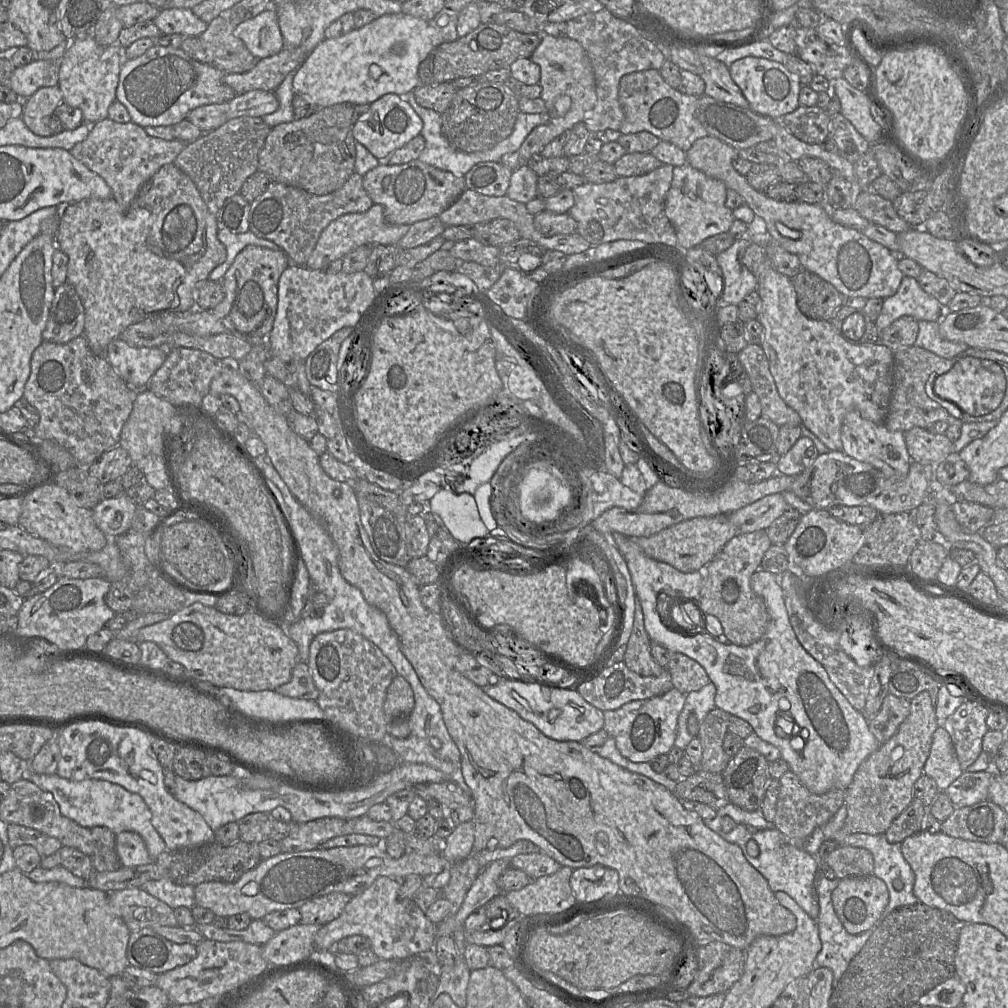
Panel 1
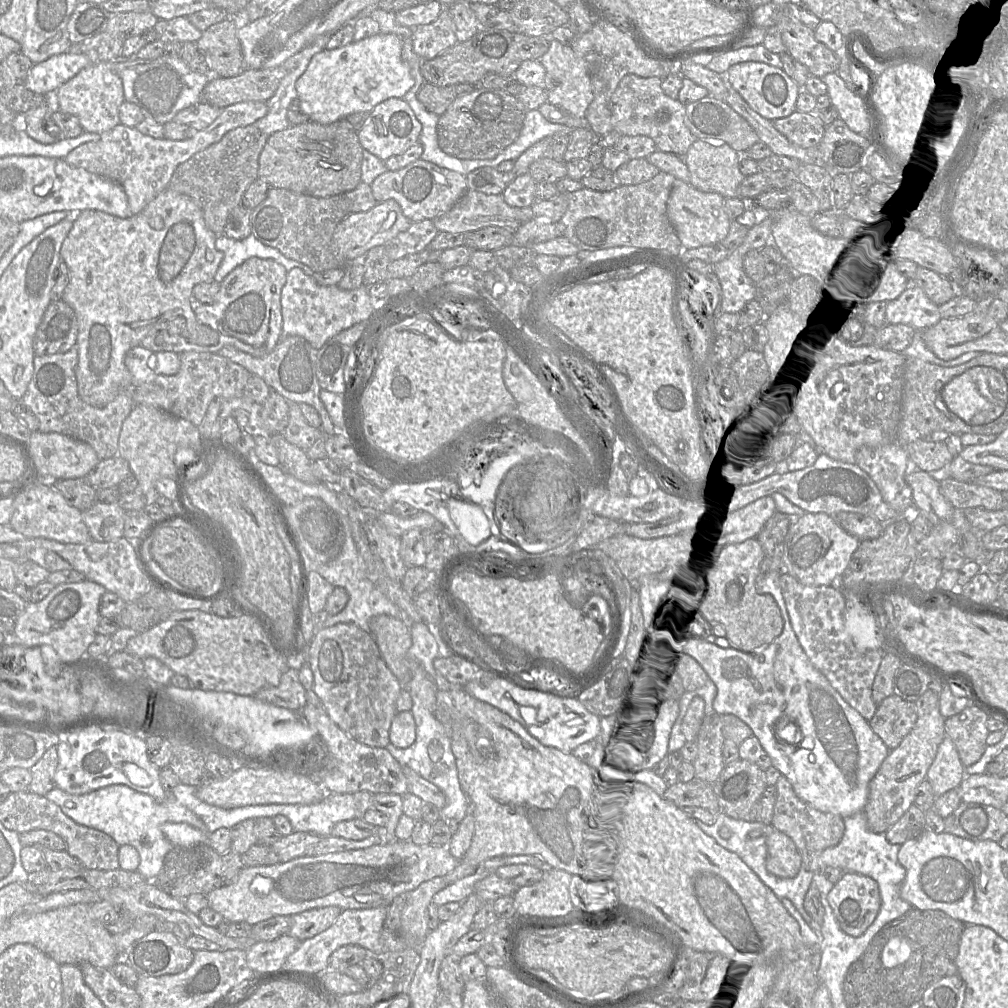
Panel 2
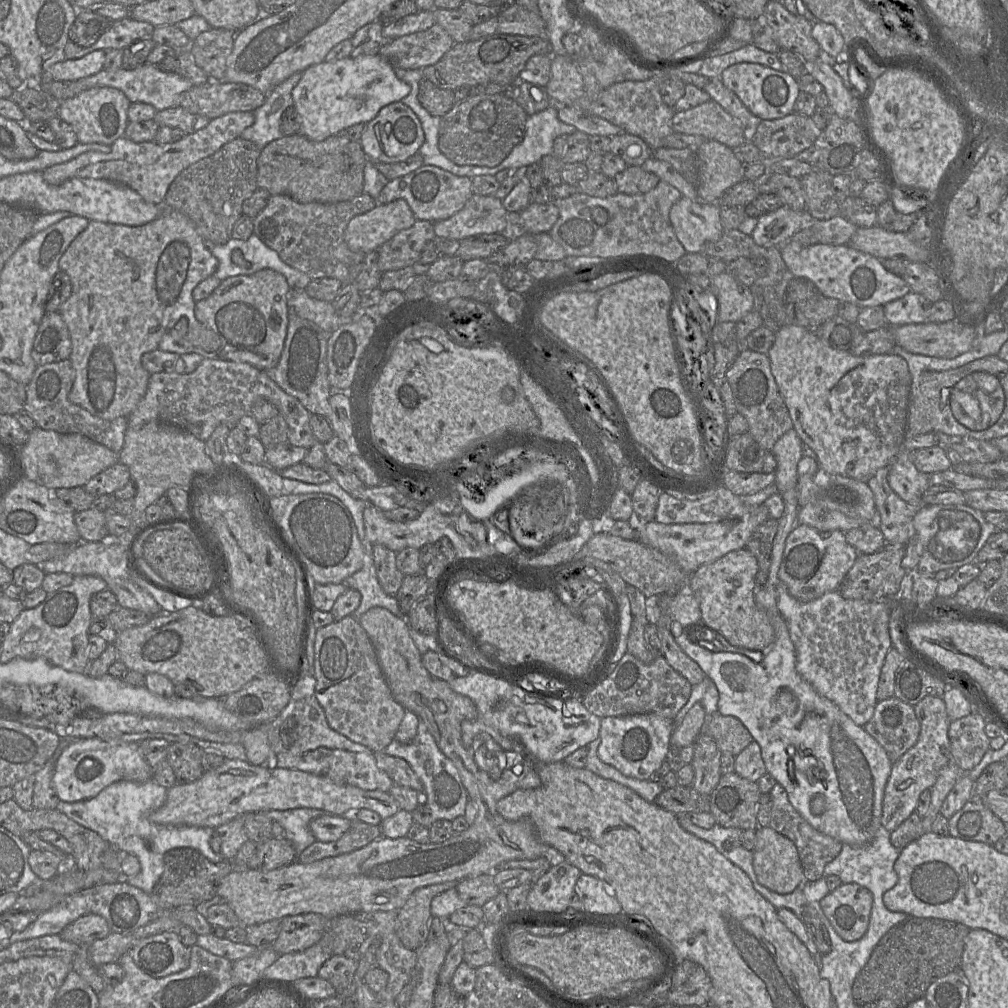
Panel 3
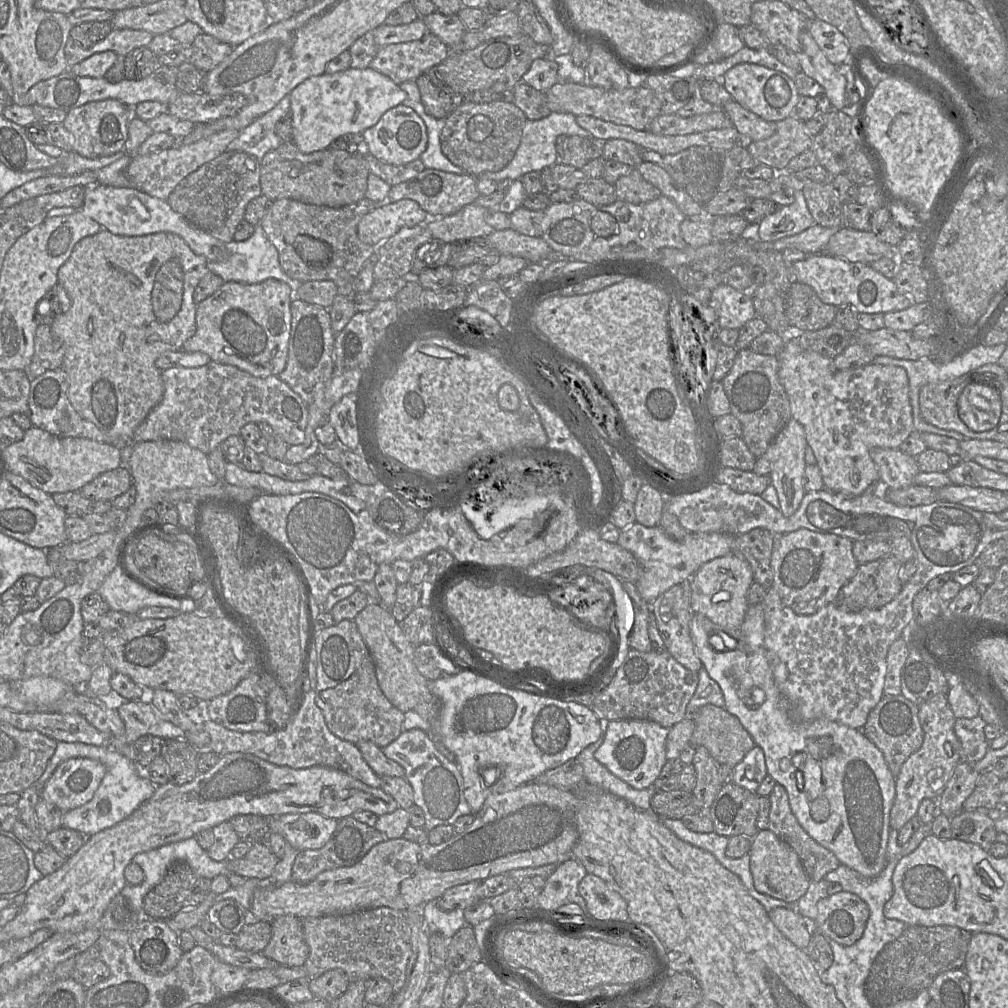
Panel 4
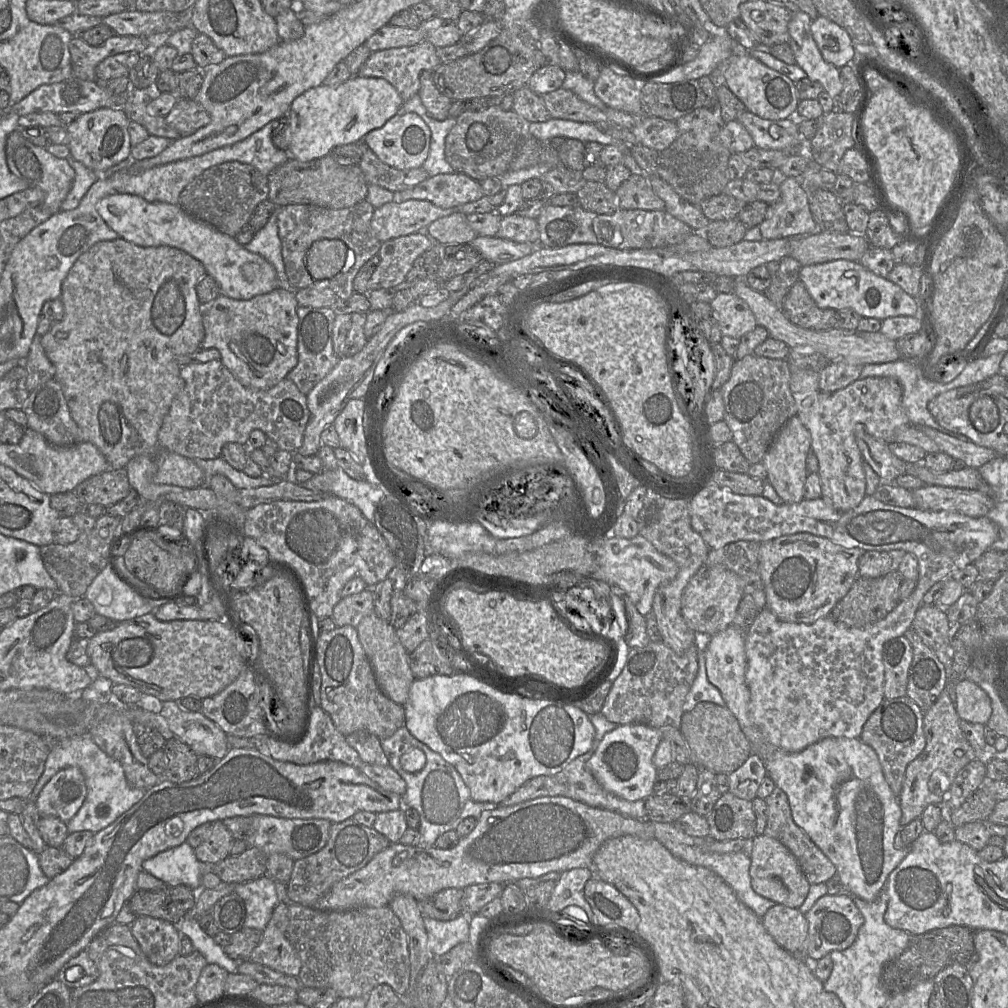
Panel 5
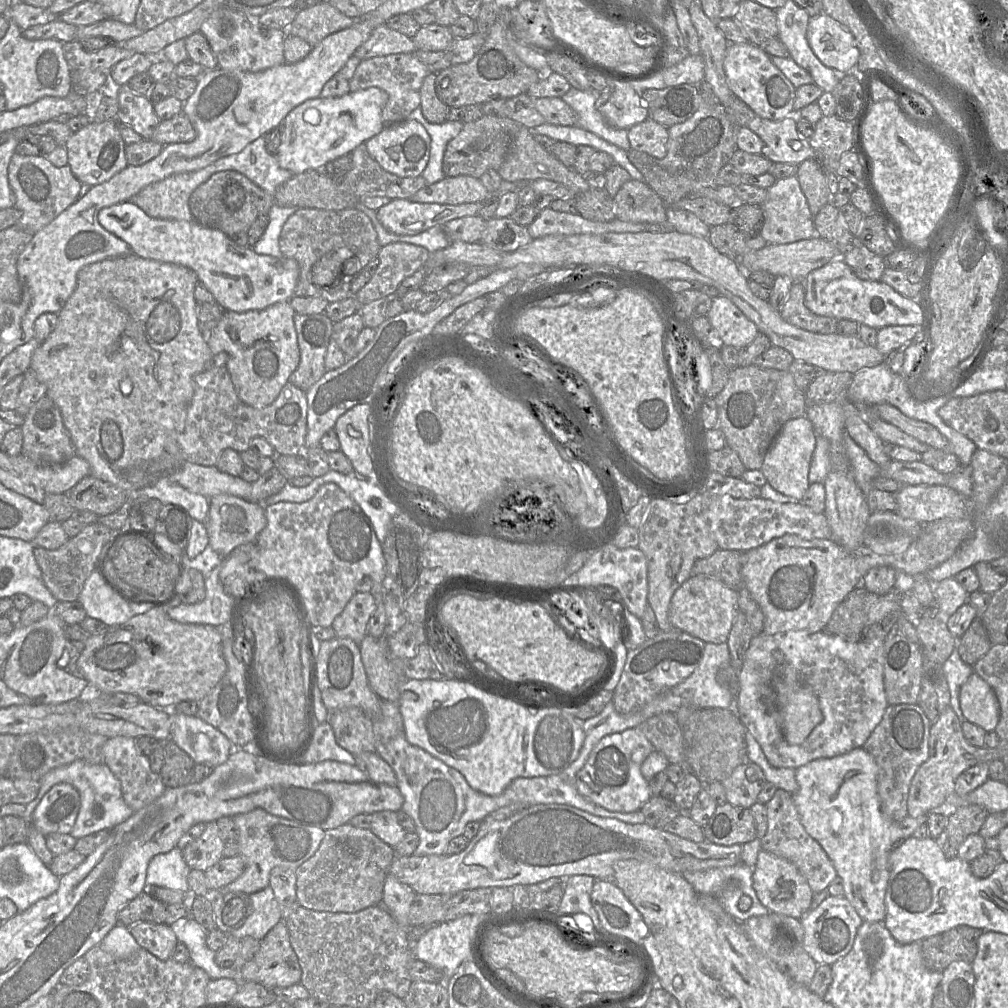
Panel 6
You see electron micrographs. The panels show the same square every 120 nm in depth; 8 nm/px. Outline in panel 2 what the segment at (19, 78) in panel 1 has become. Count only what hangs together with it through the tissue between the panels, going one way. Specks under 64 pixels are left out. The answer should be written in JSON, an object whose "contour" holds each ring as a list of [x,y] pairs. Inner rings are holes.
{"contour":[[[64,52],[53,55],[43,62],[34,64],[23,85],[34,93],[53,97],[61,85],[93,62],[94,57],[85,53]]]}

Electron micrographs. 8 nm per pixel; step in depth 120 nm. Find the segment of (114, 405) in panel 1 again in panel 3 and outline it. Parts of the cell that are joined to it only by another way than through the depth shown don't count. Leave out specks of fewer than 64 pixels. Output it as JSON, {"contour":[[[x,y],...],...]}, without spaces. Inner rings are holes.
{"contour":[[[68,359],[37,366],[27,385],[24,410],[34,419],[36,426],[63,434],[79,433],[119,454],[124,445],[128,417],[105,420],[90,414],[70,402],[68,395],[74,381],[74,371]]]}

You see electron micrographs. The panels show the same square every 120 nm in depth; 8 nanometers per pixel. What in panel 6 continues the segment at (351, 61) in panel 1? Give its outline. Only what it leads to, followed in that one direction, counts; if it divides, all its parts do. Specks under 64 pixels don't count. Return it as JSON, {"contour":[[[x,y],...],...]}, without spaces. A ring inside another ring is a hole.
{"contour":[[[371,87],[336,98],[317,97],[306,100],[292,109],[283,120],[283,142],[278,148],[277,159],[283,169],[293,174],[307,170],[322,170],[330,161],[350,154],[361,143],[365,143],[384,129],[382,110],[388,101],[388,94],[380,88]]]}

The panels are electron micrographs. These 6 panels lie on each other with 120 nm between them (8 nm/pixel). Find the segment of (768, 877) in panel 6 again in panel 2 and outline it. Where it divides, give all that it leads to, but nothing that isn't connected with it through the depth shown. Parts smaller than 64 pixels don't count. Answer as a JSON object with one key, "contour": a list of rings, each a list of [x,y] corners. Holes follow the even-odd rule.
{"contour":[[[776,828],[767,833],[766,869],[779,878],[793,878],[802,868],[801,855],[793,840]]]}

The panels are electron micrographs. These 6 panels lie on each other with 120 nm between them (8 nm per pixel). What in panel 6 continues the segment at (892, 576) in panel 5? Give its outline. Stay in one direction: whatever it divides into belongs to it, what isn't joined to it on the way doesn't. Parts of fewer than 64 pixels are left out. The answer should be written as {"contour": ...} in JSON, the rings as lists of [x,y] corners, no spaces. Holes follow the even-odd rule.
{"contour":[[[859,585],[834,610],[823,631],[848,642],[885,640],[901,615],[900,591],[896,587],[885,595],[877,595]]]}

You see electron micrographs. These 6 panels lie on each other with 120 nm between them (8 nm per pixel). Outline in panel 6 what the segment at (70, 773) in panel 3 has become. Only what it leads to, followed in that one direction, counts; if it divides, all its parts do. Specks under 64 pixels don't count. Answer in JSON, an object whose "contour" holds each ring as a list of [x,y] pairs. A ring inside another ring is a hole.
{"contour":[[[58,783],[43,796],[31,817],[31,825],[41,834],[70,834],[80,809],[80,795],[77,789],[69,783]]]}

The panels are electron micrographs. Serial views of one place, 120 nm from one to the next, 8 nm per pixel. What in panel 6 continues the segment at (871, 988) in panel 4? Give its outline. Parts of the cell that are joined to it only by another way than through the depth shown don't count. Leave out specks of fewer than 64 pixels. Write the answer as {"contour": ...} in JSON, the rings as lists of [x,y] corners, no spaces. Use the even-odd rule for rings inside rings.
{"contour":[[[956,926],[920,941],[925,968],[942,973],[953,962],[972,963],[977,954],[978,939],[984,932],[970,926]]]}

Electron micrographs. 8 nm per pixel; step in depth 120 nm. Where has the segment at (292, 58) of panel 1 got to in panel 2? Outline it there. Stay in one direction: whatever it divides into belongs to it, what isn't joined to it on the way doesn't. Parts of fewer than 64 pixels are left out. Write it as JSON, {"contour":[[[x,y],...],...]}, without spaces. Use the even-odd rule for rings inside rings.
{"contour":[[[283,66],[245,69],[233,77],[211,76],[202,92],[202,101],[223,109],[245,101],[269,100],[284,77]]]}

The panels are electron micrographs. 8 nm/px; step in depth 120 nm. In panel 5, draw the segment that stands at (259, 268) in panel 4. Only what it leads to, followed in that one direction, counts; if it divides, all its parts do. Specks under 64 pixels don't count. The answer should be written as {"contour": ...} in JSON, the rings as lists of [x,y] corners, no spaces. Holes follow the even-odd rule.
{"contour":[[[276,207],[265,226],[254,234],[252,240],[242,246],[249,252],[262,256],[274,266],[280,288],[295,292],[299,289],[295,289],[289,283],[284,269],[281,241],[278,236],[277,209],[278,207]]]}

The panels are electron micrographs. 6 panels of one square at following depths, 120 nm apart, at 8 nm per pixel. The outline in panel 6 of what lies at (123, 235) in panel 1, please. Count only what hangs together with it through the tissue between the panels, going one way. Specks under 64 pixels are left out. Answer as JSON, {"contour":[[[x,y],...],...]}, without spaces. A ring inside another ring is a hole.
{"contour":[[[133,253],[86,265],[78,272],[76,288],[58,313],[55,329],[46,340],[40,342],[31,358],[30,368],[35,372],[37,380],[46,385],[46,396],[60,409],[76,455],[89,463],[90,475],[123,489],[128,494],[154,485],[159,479],[176,472],[186,461],[178,444],[178,437],[185,429],[187,410],[194,395],[194,378],[204,370],[210,369],[208,364],[213,356],[206,336],[199,327],[197,301],[194,297],[198,281],[196,273],[187,267],[141,258]]]}

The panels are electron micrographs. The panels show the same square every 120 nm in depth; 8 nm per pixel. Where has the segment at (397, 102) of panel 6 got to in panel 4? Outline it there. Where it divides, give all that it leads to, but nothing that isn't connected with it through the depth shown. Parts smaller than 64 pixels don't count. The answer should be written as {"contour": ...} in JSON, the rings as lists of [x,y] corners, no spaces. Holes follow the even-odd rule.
{"contour":[[[428,32],[410,42],[381,47],[369,68],[389,77],[395,84],[415,81],[421,74],[449,56],[449,47]]]}

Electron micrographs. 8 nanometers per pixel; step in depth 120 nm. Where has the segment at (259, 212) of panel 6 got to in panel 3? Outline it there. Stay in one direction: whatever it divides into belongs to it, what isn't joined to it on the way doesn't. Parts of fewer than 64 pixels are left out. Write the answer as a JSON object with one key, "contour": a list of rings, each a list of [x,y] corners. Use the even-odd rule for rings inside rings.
{"contour":[[[237,137],[213,155],[191,164],[169,186],[165,209],[187,216],[209,246],[227,243],[236,221],[243,214],[243,202],[258,188],[257,160],[261,150],[255,143]]]}

